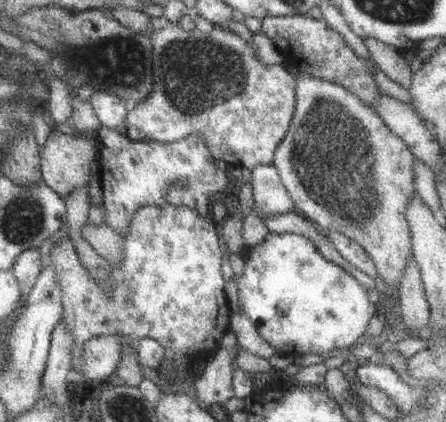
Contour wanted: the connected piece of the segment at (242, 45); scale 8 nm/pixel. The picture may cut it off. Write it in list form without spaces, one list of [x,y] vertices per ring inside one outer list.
[[[177,24],[150,32],[152,44],[153,89],[150,95],[128,108],[125,129],[138,128],[160,143],[184,140],[198,134],[212,156],[229,163],[234,170],[246,166],[272,165],[274,153],[286,136],[296,108],[296,78],[286,65],[264,65],[248,41],[228,28],[214,27],[203,33],[200,29],[184,30]]]

